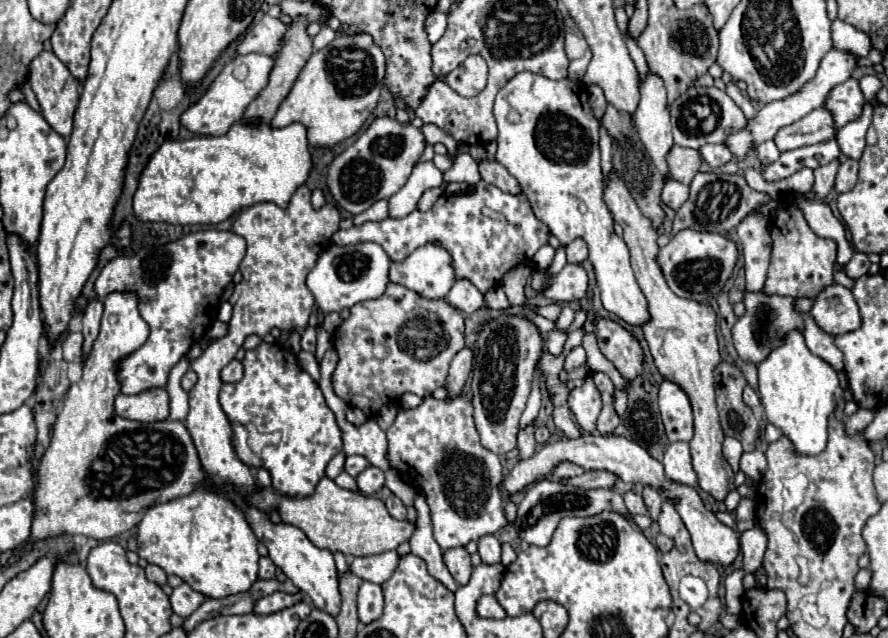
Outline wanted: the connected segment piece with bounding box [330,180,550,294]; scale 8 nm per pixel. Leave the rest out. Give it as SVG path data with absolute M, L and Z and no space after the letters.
M480 180L466 194L442 194L426 212L414 210L402 220L386 218L380 222L366 222L360 228L354 226L350 230L338 230L332 234L330 242L336 246L376 242L394 262L404 260L418 246L438 242L452 256L456 280L470 280L484 294L498 286L510 268L520 262L528 262L540 246L548 244L548 236L550 230L534 216L524 194L512 196Z

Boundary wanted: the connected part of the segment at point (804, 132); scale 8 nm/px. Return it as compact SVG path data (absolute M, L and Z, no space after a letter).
M818 108L818 110L812 110L808 116L804 116L802 120L780 128L774 136L774 142L780 152L788 152L788 150L830 140L834 136L836 136L836 130L832 128L830 112L826 108Z

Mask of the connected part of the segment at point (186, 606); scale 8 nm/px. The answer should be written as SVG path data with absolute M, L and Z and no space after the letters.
M182 584L178 588L174 588L172 596L170 596L170 602L172 602L172 610L182 616L182 618L188 618L202 602L206 600L204 594L192 590L188 584Z

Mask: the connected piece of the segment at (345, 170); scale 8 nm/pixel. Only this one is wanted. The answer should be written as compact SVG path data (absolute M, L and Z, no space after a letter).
M376 118L362 134L358 134L358 140L350 148L332 160L328 168L326 186L336 206L356 216L368 210L376 200L388 200L406 184L424 146L426 140L422 130L412 124L402 126L392 118Z

